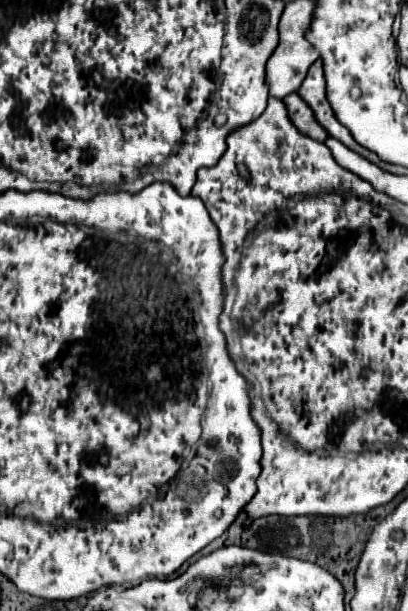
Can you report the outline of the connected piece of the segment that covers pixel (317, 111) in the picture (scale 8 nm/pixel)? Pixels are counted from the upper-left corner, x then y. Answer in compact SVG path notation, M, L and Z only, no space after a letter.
M320 59L310 67L310 71L308 71L304 83L302 83L302 87L300 87L296 93L302 97L302 101L304 101L308 107L312 107L314 117L318 119L318 123L326 129L326 133L328 133L330 137L342 141L346 147L350 147L350 149L356 151L358 155L366 157L366 159L372 161L374 165L378 165L378 167L384 165L384 161L382 161L376 153L372 153L372 151L360 147L360 145L352 139L350 131L334 119L334 113L332 113L332 109L330 109L330 103L326 101L326 83L324 83L322 61L320 61Z

